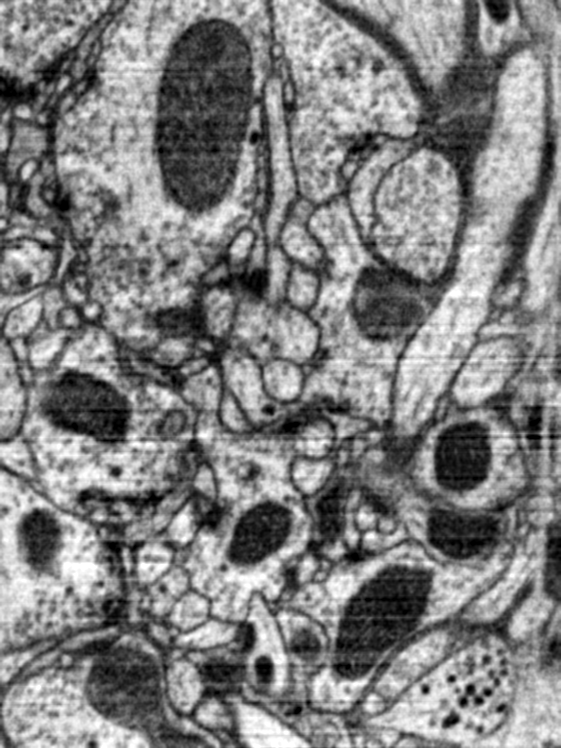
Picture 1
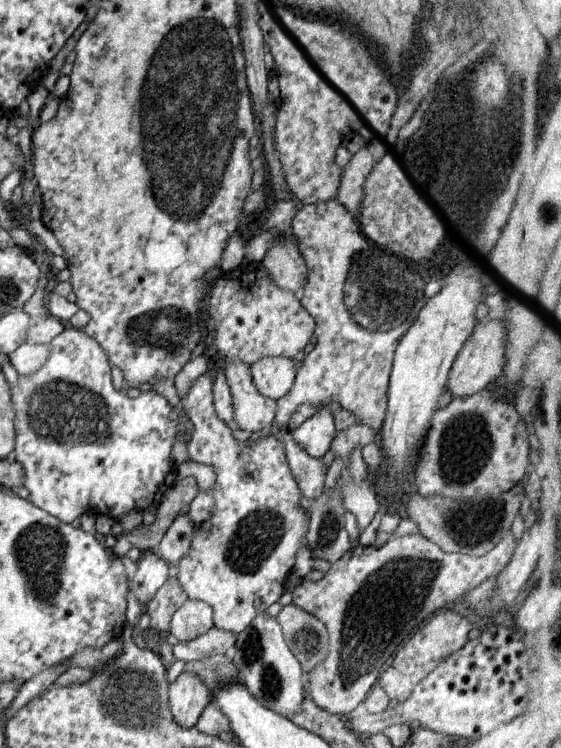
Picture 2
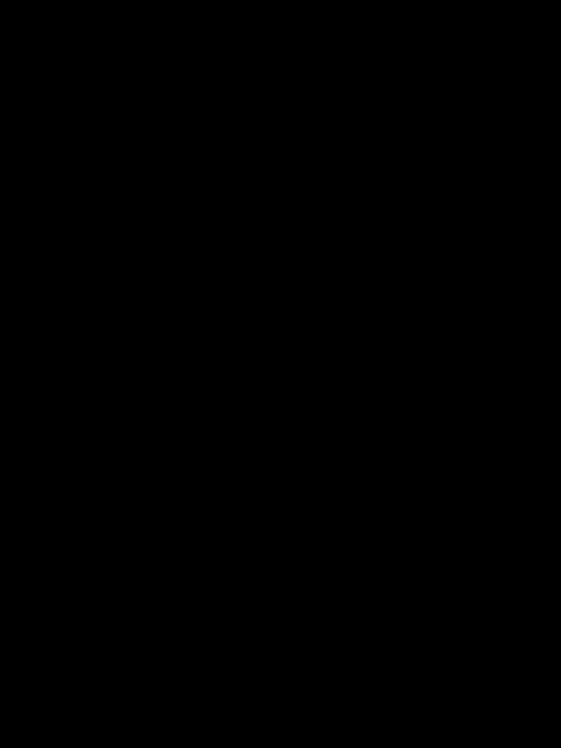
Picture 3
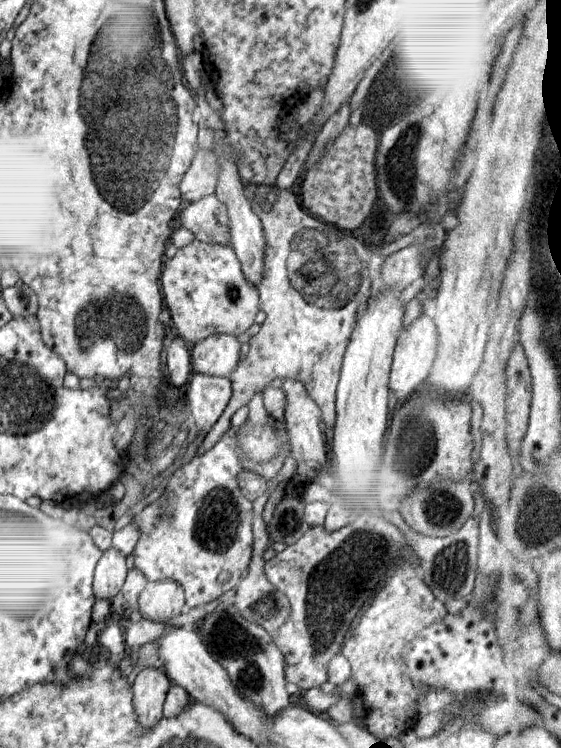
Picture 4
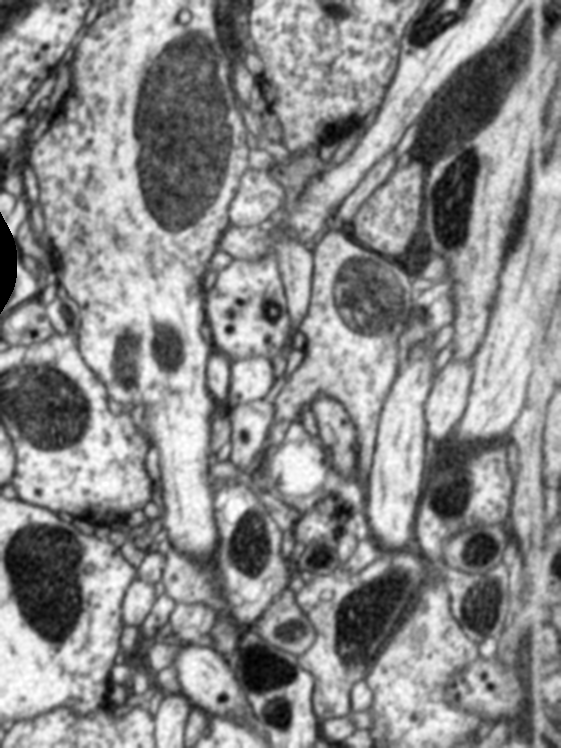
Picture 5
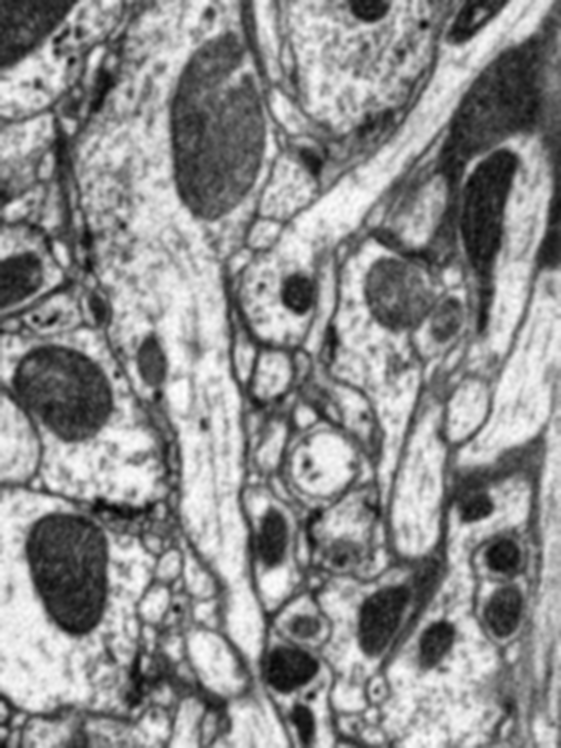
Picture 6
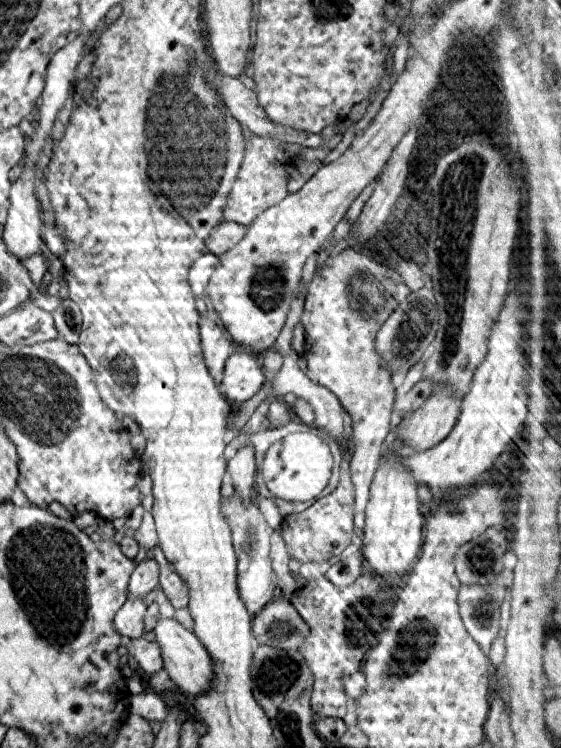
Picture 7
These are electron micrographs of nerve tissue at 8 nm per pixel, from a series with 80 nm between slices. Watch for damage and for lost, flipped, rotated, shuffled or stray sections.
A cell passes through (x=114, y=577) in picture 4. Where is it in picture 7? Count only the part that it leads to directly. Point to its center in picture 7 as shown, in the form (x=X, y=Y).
(x=130, y=620)

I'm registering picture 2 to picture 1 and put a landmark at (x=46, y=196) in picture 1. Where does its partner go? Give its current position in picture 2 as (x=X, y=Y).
(x=29, y=210)

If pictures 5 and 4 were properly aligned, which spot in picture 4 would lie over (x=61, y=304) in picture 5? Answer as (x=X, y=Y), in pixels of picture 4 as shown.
(x=16, y=289)

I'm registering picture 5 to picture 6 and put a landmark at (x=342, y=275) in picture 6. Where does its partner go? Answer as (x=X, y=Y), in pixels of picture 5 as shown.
(x=313, y=278)

